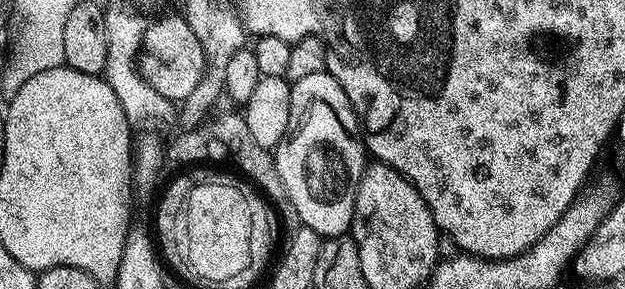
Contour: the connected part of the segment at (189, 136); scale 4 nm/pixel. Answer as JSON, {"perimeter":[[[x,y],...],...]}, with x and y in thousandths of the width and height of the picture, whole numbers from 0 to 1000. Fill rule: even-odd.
{"perimeter":[[[382,388],[358,391],[354,405],[341,401],[328,415],[317,446],[283,457],[283,474],[277,481],[275,502],[267,505],[266,543],[270,561],[283,557],[288,571],[301,571],[306,557],[320,557],[326,543],[326,498],[331,488],[347,488],[362,526],[371,540],[371,557],[405,626],[408,651],[430,699],[438,702],[440,734],[446,761],[454,761],[454,779],[461,799],[472,799],[480,789],[480,747],[477,730],[470,730],[470,702],[464,702],[464,675],[458,661],[458,633],[451,633],[451,606],[445,606],[445,578],[437,519],[418,509],[400,467],[400,450],[394,443],[394,412]]]}

